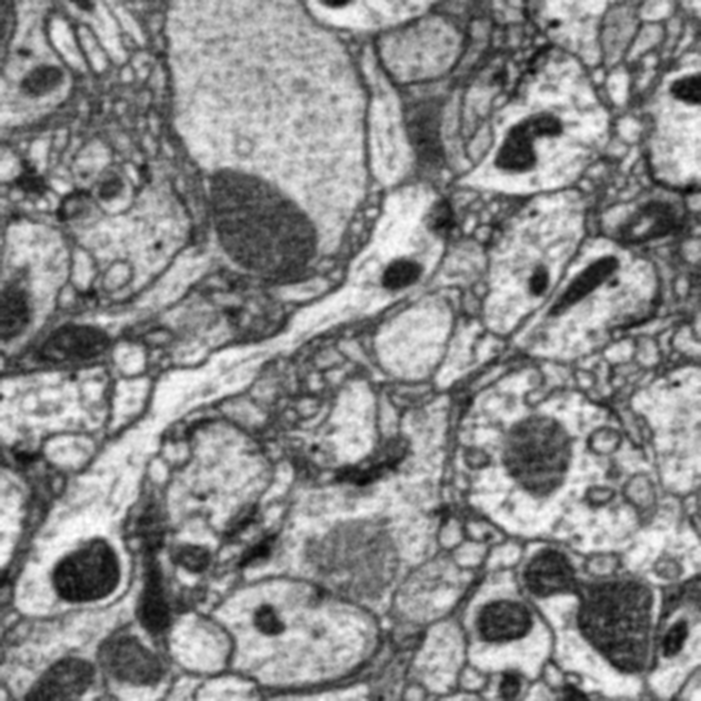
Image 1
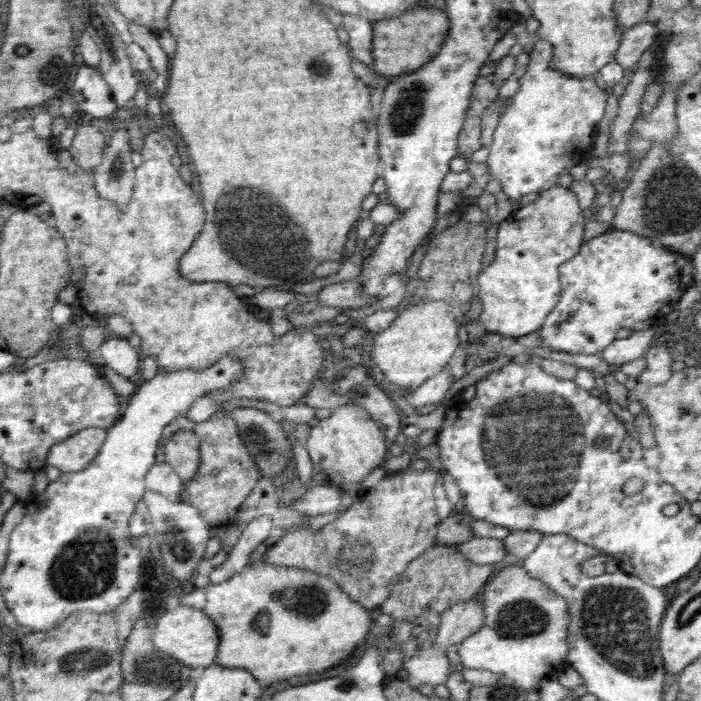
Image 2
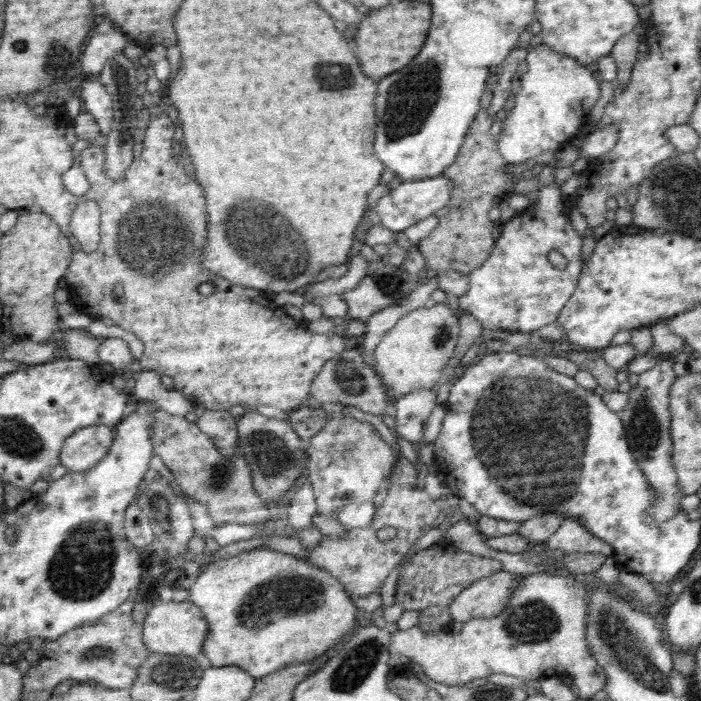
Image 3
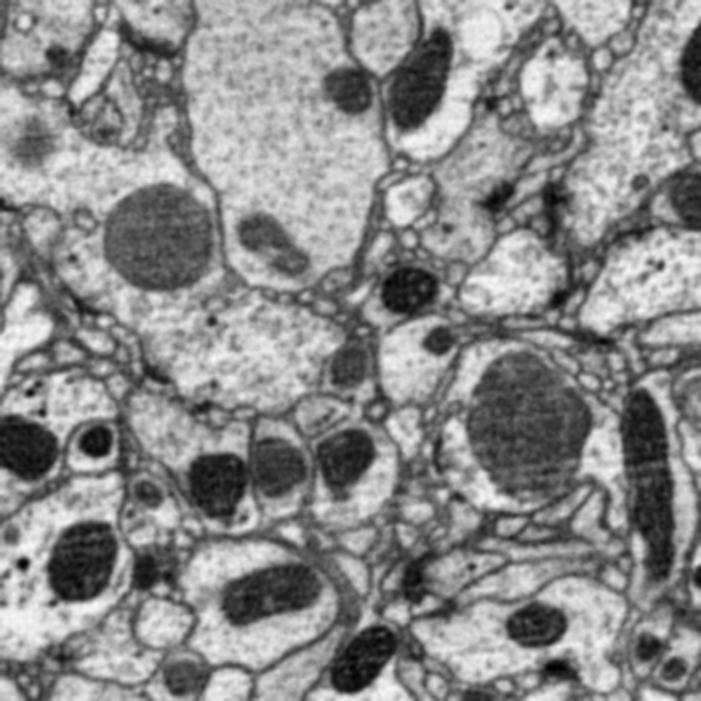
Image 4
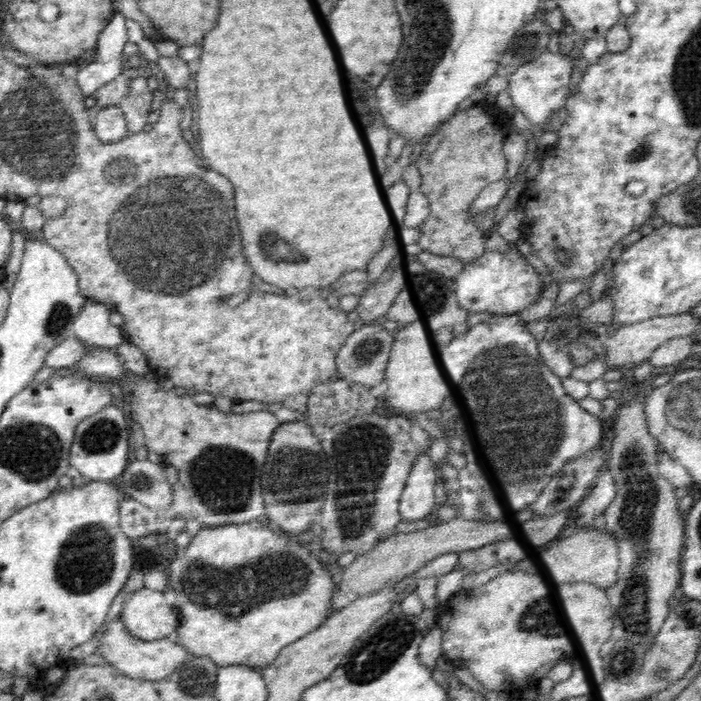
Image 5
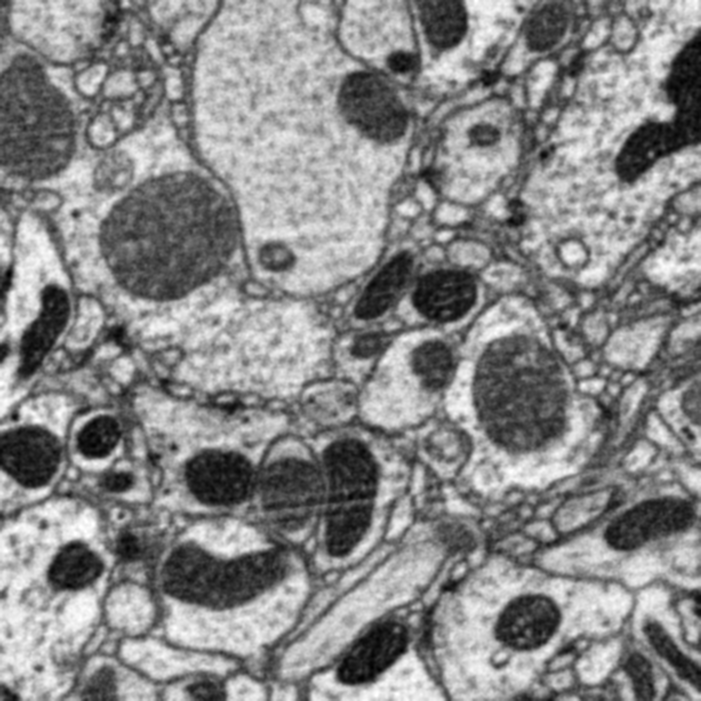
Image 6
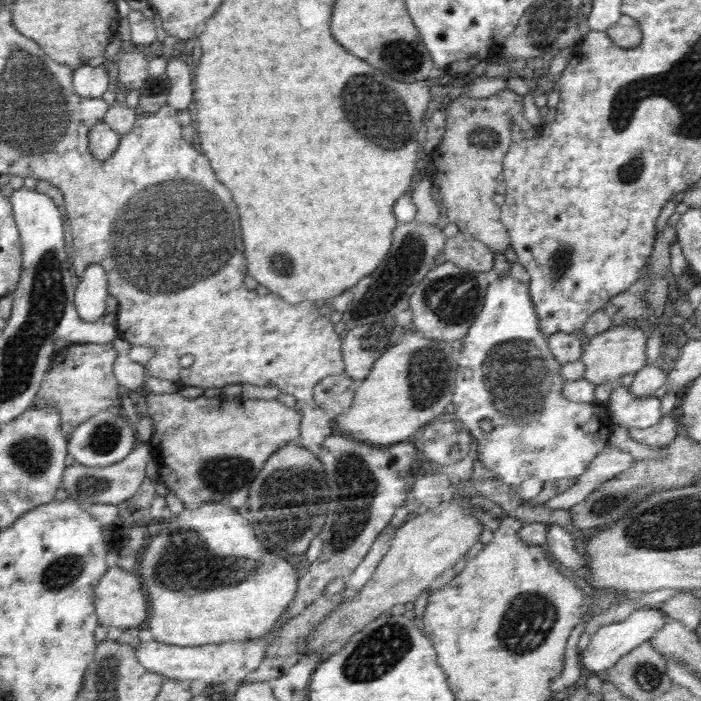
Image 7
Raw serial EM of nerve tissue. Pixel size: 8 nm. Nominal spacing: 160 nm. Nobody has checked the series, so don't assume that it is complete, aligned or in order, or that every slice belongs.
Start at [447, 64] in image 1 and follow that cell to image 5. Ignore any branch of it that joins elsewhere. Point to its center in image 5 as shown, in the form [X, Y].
[366, 35]

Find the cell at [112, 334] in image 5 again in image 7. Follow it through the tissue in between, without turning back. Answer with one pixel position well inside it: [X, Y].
[93, 288]

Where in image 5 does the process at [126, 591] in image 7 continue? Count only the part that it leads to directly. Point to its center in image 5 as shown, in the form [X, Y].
[243, 595]

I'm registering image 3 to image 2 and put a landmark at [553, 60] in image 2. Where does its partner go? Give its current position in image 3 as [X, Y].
[553, 60]

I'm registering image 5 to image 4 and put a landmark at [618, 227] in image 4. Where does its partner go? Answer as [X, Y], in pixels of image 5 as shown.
[611, 230]

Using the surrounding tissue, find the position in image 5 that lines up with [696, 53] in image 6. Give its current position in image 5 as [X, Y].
[693, 54]

